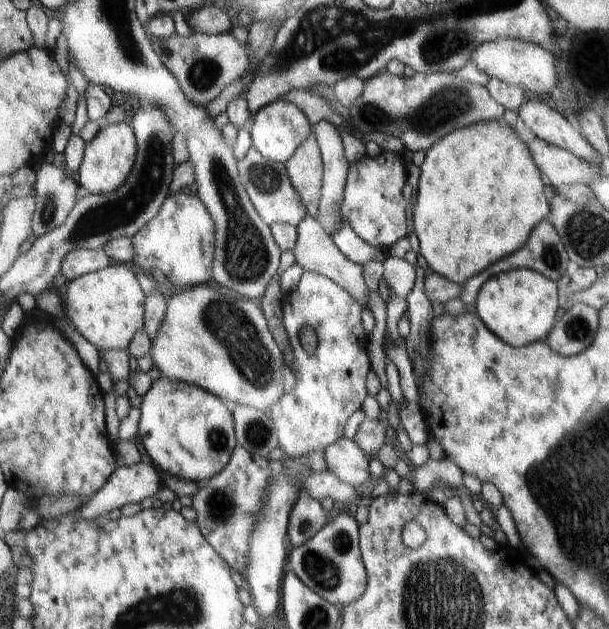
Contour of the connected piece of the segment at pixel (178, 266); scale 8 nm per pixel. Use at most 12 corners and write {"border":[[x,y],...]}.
{"border":[[170,194],[133,238],[131,266],[178,290],[213,284],[216,226]]}

